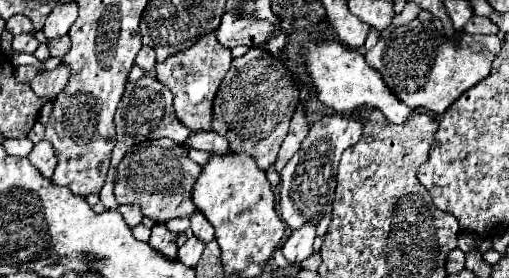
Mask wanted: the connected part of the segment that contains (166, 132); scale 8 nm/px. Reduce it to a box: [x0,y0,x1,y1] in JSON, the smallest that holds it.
[99,75,191,211]

